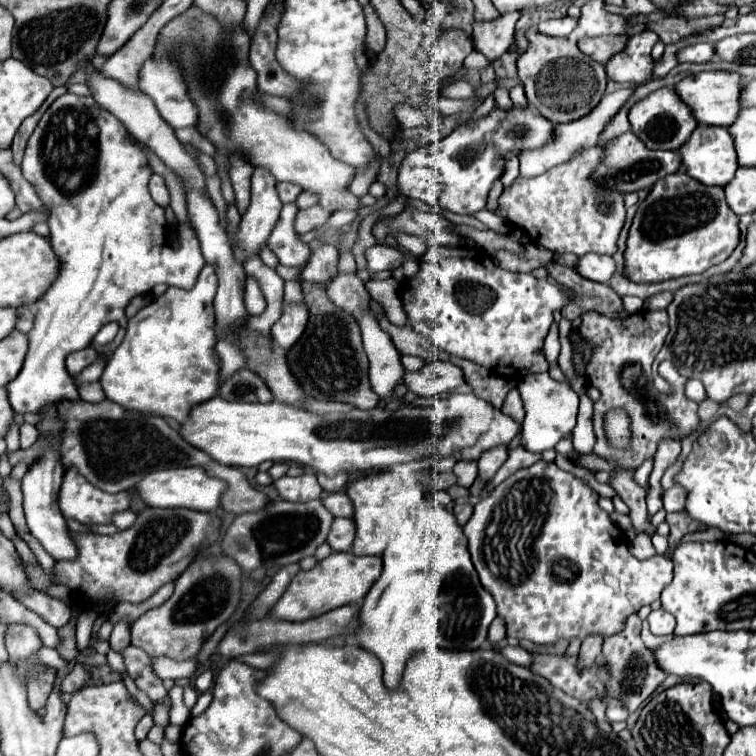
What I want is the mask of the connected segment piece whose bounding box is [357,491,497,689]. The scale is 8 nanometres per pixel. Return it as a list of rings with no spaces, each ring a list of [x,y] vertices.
[[[435,491],[425,493],[419,509],[415,513],[409,513],[399,531],[389,541],[385,553],[381,555],[383,573],[367,593],[361,609],[361,617],[365,617],[365,629],[357,633],[357,643],[381,659],[385,671],[383,681],[389,689],[395,689],[399,685],[405,663],[415,651],[425,649],[427,645],[443,645],[449,649],[477,649],[487,641],[487,627],[497,617],[493,597],[485,593],[471,563],[463,529],[459,527],[455,515],[449,513],[441,503],[437,503],[433,495]]]

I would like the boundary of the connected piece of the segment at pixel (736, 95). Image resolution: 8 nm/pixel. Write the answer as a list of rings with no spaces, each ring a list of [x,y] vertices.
[[[705,71],[705,73],[697,73],[697,75],[689,75],[685,77],[675,91],[679,93],[679,97],[691,105],[695,117],[699,123],[705,125],[721,125],[721,127],[729,127],[739,111],[739,99],[741,99],[741,75],[735,71]]]

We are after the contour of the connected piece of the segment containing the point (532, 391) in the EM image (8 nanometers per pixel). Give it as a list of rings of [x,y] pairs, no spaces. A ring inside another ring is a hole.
[[[531,373],[519,383],[521,399],[525,405],[525,421],[521,433],[521,447],[531,453],[543,453],[553,449],[567,433],[573,431],[579,411],[579,395],[563,383],[557,383],[549,373]]]

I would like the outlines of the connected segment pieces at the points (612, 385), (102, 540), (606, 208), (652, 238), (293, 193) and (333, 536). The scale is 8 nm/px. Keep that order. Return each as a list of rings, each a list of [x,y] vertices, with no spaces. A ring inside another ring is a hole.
[[[587,311],[581,315],[581,337],[593,345],[591,359],[587,363],[587,379],[593,387],[599,389],[601,397],[595,403],[595,435],[597,445],[595,453],[605,457],[613,467],[639,467],[647,457],[655,455],[661,439],[675,437],[683,439],[691,431],[699,427],[697,403],[687,399],[685,383],[673,385],[673,395],[659,395],[653,387],[651,379],[651,363],[655,355],[661,351],[665,337],[669,333],[669,317],[667,311],[637,311],[625,319],[615,319],[601,315],[597,311]],[[613,409],[623,409],[631,419],[631,445],[629,449],[611,447],[605,439],[605,413]]]
[[[145,507],[137,513],[137,519],[129,529],[117,531],[115,535],[69,533],[77,545],[77,557],[73,561],[57,561],[51,571],[45,571],[37,563],[23,563],[33,589],[47,591],[51,585],[65,585],[71,591],[81,591],[93,597],[95,601],[111,595],[117,603],[143,603],[159,587],[175,581],[187,569],[199,549],[219,539],[221,517],[193,509]]]
[[[601,147],[589,149],[589,153],[581,153],[577,161],[569,161],[569,165],[557,165],[557,169],[549,169],[549,173],[539,177],[517,177],[513,185],[505,187],[497,199],[495,215],[499,215],[509,225],[521,227],[529,235],[529,241],[553,253],[573,253],[579,257],[585,253],[613,255],[617,251],[619,233],[625,225],[627,209],[623,193],[605,189],[593,179],[601,155]],[[571,191],[583,191],[583,199],[575,197]]]
[[[685,171],[657,181],[633,219],[625,271],[637,283],[659,283],[683,275],[697,275],[723,263],[741,241],[739,217],[729,209],[723,187],[703,185]]]
[[[277,183],[277,191],[279,191],[279,199],[283,203],[293,203],[297,199],[297,195],[301,193],[301,187],[289,185],[289,183]]]
[[[335,519],[327,537],[327,543],[335,551],[349,551],[355,537],[355,525],[351,519]]]

